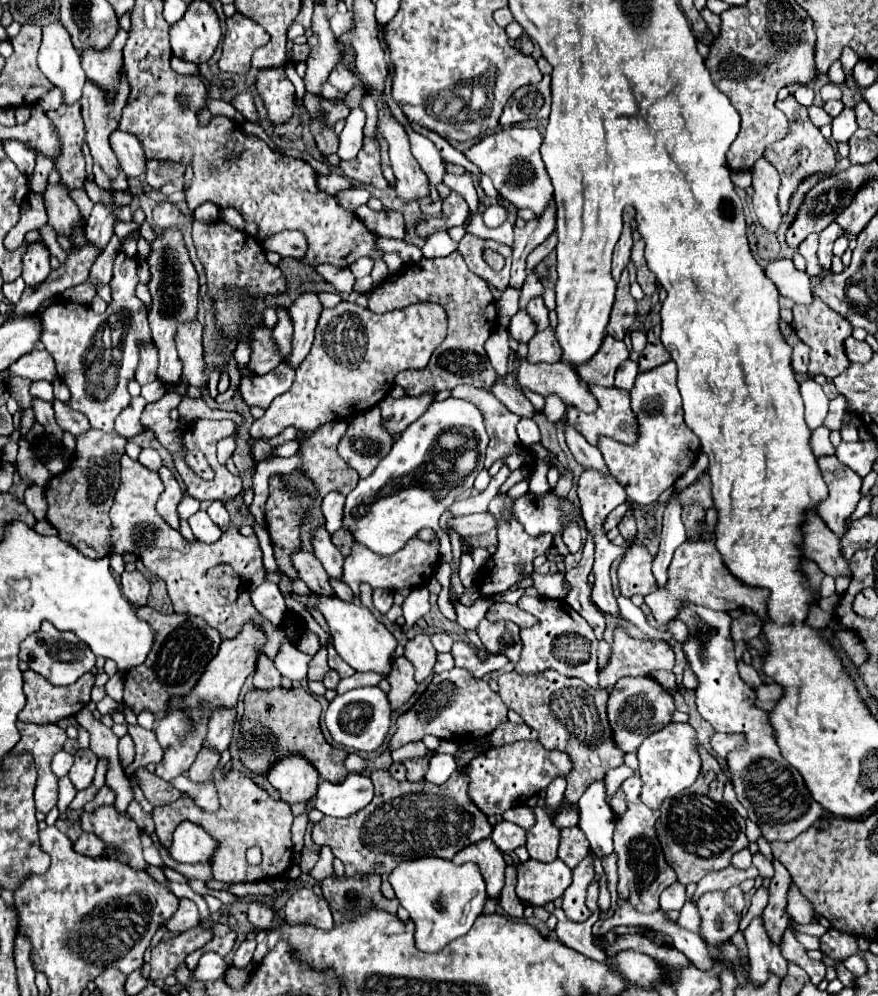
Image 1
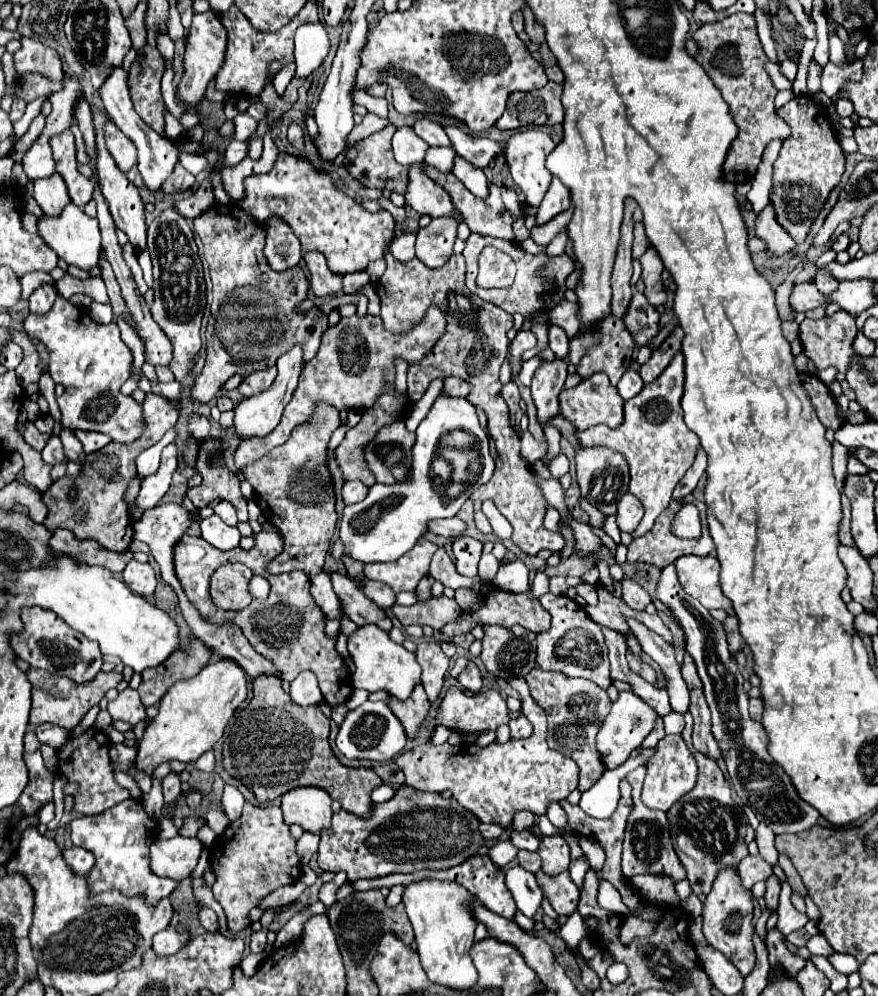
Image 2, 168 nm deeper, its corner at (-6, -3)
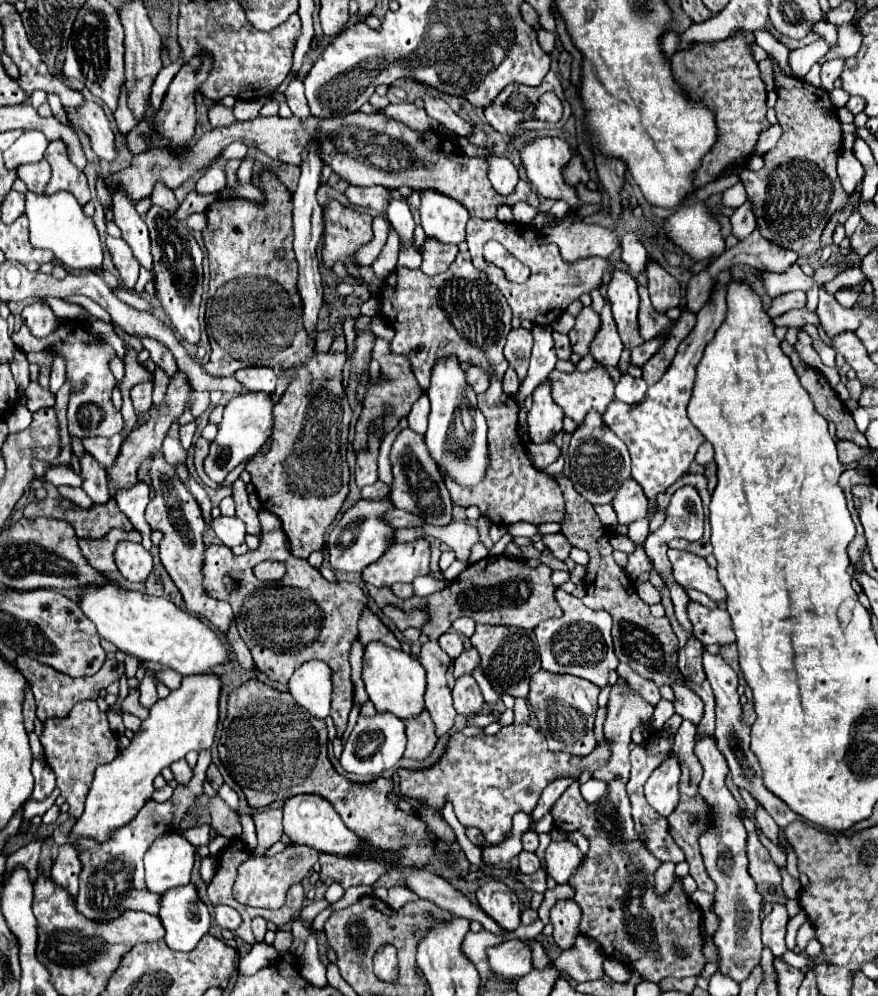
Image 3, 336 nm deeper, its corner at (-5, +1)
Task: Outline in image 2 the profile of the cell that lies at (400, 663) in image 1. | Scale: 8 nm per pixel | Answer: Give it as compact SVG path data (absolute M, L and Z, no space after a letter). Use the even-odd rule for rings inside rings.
M416 687L416 691L406 699L406 703L398 703L396 699L388 701L392 713L400 719L400 723L406 729L408 739L414 739L420 731L420 725L424 723L428 711L430 711L430 701L424 695L422 687Z

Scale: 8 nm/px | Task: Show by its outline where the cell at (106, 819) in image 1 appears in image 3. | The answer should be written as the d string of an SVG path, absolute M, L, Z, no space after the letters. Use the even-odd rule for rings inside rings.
M205 749L199 755L197 767L193 769L193 779L187 787L179 785L167 803L147 801L141 811L131 819L131 823L115 829L107 841L97 841L91 837L79 837L77 839L77 853L79 861L83 865L83 871L79 875L79 895L77 895L77 909L89 917L89 919L115 919L123 913L123 909L141 909L147 913L159 913L159 895L147 891L145 879L143 879L143 855L149 849L149 845L161 837L163 833L175 831L181 823L181 819L189 813L193 807L193 801L197 795L203 793L203 781L205 771L211 765L211 751Z

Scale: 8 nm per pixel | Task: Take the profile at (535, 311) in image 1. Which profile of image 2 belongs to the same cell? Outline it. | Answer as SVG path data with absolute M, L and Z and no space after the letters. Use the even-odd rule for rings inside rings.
M550 325L550 349L554 351L554 355L558 357L558 359L566 359L566 355L568 355L568 335L564 333L564 329L560 329L558 325Z

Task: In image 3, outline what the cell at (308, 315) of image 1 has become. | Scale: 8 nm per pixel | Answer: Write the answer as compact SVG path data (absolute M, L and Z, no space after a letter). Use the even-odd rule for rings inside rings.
M259 391L259 393L247 393L247 395L239 395L239 397L231 399L225 405L219 433L217 433L215 441L211 443L211 451L203 463L205 473L215 483L223 483L231 469L235 469L243 459L247 459L259 451L259 447L267 441L271 431L273 431L273 399L271 399L271 395L267 395L265 391Z

